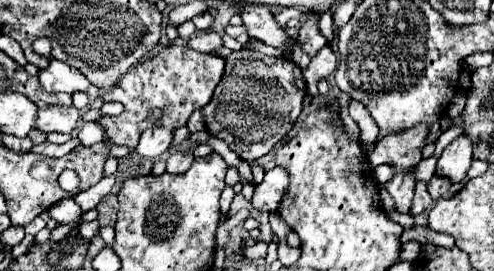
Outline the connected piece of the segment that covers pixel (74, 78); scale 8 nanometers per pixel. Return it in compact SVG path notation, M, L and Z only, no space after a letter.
M49 60L49 66L39 70L37 78L45 92L73 94L73 92L85 92L89 88L89 80L85 80L81 72L59 60Z

